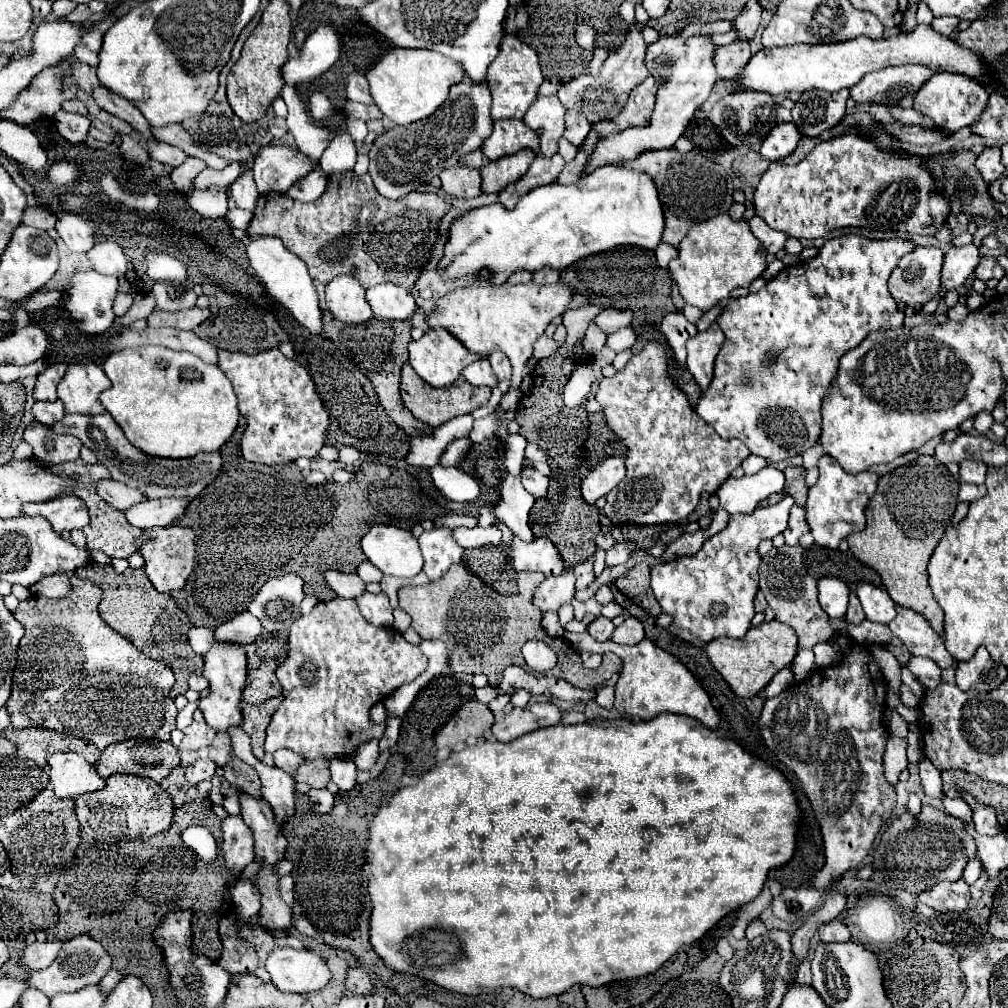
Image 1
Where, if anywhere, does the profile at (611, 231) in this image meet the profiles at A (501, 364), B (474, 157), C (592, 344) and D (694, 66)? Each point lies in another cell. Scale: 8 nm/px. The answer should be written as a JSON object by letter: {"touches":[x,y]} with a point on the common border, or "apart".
{"A":"apart","B":"apart","C":"apart","D":{"touches":[600,166]}}

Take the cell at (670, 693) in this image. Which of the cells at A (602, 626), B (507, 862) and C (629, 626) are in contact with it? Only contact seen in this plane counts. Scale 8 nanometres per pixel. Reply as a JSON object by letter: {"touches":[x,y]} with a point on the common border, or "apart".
{"A":{"touches":[596,640]},"B":{"touches":[675,713]},"C":{"touches":[627,644]}}

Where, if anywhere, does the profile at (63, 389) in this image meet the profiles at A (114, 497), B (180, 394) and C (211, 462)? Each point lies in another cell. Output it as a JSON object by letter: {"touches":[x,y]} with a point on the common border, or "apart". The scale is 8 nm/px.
{"A":"apart","B":{"touches":[106,389]},"C":{"touches":[84,413]}}

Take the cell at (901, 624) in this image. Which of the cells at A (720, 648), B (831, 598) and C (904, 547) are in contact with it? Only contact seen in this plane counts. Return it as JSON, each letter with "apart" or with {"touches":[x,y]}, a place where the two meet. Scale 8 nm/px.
{"A":"apart","B":"apart","C":{"touches":[923,617]}}

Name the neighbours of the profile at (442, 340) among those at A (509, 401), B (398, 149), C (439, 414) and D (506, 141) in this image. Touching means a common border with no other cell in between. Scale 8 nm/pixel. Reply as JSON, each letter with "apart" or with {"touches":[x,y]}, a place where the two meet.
{"A":{"touches":[457,340]},"B":"apart","C":{"touches":[426,381]},"D":"apart"}

